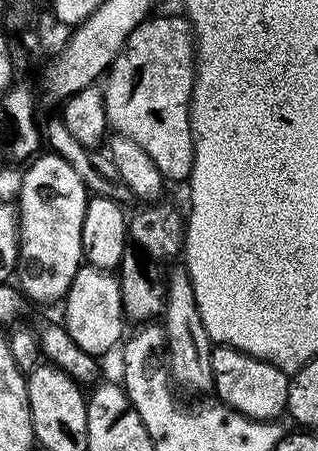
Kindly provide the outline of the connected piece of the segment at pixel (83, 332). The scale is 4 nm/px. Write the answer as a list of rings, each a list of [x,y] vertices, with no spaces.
[[[89,264],[79,266],[62,308],[61,321],[68,336],[72,336],[72,340],[76,340],[76,344],[84,348],[84,352],[103,356],[102,354],[108,353],[114,345],[117,347],[123,341],[122,290],[118,287],[117,277],[111,271],[101,270]]]

